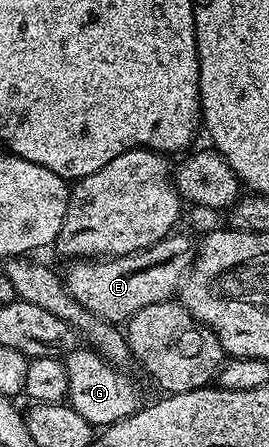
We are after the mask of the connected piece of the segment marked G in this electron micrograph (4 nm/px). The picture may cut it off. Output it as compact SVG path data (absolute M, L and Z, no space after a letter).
M83 345L78 346L74 351L66 352L63 368L67 374L66 402L73 409L77 409L77 413L81 413L81 417L85 417L85 421L89 421L92 428L102 429L139 410L141 400L134 381L123 375L127 373L120 373L106 363L97 352Z

